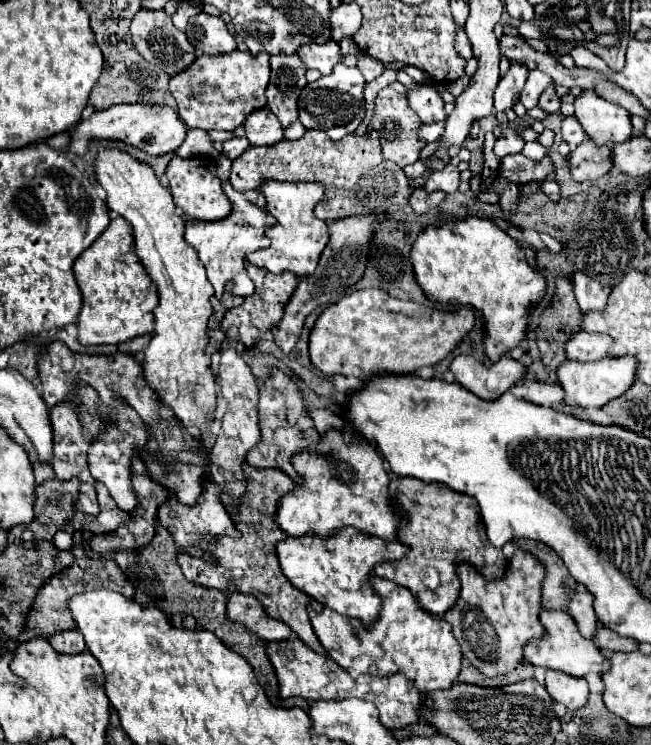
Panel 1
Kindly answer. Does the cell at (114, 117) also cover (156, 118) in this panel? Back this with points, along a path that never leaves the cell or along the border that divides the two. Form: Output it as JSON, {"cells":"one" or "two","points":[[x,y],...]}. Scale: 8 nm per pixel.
{"cells":"one","points":[[125,112]]}

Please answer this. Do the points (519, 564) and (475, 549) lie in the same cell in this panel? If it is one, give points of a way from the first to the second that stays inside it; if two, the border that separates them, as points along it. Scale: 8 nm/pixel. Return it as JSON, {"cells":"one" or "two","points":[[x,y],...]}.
{"cells":"two","points":[[458,601],[460,598],[461,581],[457,570],[462,563],[472,565],[486,581],[495,581],[496,579],[504,578],[509,559]]}

